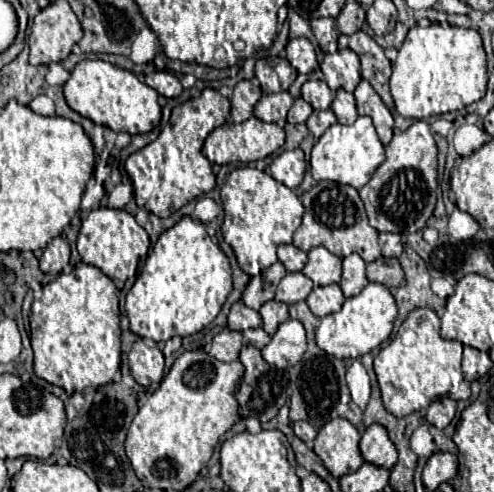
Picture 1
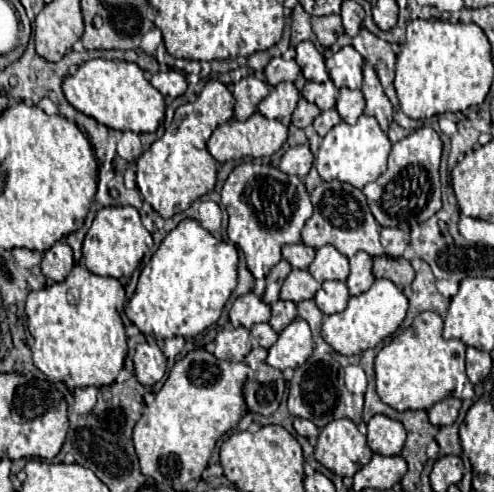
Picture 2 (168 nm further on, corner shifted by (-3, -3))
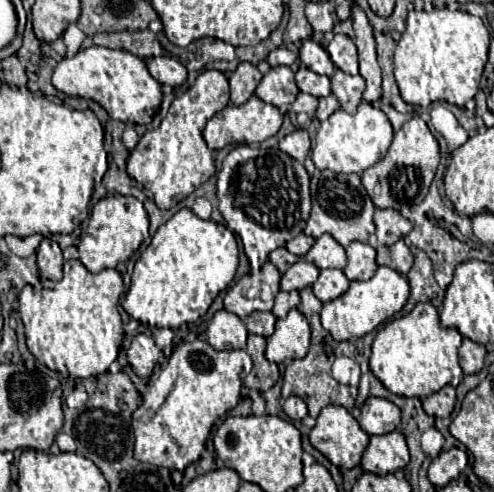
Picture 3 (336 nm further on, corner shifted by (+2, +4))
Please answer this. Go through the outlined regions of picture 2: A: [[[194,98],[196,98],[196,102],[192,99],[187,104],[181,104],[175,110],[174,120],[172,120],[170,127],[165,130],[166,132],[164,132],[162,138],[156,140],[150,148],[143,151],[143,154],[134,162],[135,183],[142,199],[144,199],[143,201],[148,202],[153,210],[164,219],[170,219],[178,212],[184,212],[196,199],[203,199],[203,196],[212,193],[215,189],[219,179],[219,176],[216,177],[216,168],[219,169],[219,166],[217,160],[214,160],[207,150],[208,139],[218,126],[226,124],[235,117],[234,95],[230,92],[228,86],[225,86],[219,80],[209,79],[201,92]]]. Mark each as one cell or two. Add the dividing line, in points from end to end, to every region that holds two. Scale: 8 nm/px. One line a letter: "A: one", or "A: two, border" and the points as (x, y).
A: one

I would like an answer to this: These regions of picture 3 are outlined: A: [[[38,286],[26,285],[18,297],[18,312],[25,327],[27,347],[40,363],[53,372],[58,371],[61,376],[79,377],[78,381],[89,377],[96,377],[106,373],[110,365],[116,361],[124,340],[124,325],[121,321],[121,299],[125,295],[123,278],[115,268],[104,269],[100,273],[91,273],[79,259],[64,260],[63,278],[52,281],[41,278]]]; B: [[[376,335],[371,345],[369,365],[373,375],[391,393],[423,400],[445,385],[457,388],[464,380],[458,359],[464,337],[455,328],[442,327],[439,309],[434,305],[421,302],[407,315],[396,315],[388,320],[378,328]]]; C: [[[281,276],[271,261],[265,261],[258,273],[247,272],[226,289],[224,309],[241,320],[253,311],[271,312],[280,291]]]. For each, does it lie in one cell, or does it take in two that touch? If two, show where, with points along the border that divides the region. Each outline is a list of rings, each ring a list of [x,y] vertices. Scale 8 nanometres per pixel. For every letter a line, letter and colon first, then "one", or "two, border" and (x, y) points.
A: one
B: one
C: one

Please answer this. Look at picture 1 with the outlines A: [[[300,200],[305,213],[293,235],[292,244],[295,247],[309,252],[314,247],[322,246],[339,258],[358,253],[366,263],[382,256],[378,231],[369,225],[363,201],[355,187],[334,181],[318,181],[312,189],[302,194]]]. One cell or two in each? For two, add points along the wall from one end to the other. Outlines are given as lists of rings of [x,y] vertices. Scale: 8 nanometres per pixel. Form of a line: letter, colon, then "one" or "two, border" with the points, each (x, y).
A: one

